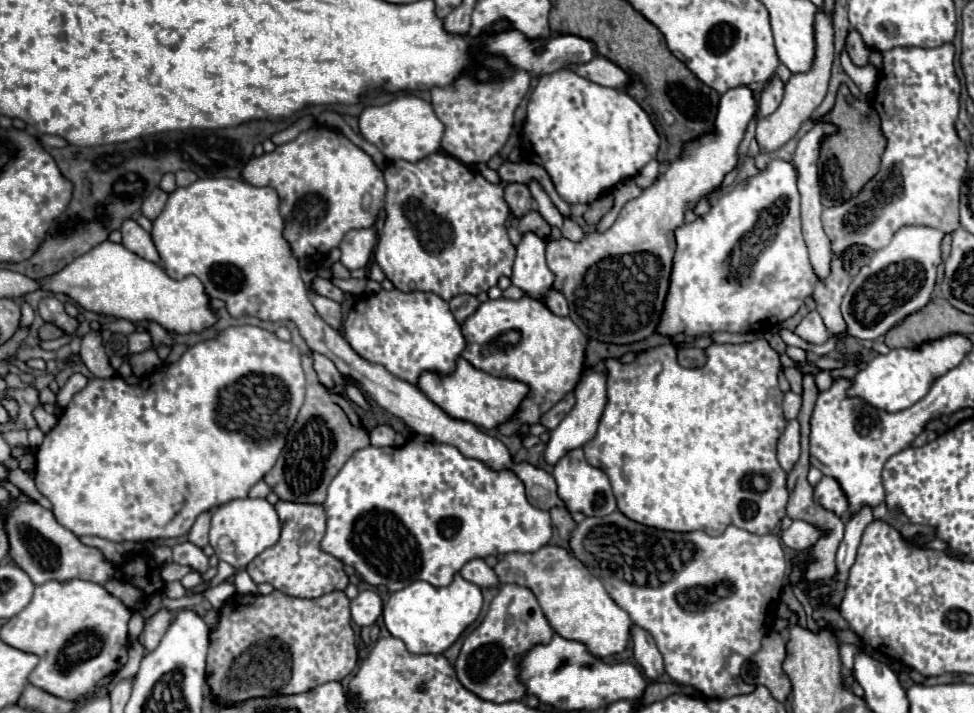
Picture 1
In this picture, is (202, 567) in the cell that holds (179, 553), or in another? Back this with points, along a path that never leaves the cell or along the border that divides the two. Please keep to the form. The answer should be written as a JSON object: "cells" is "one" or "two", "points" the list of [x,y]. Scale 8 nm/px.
{"cells":"one","points":[[191,549]]}

